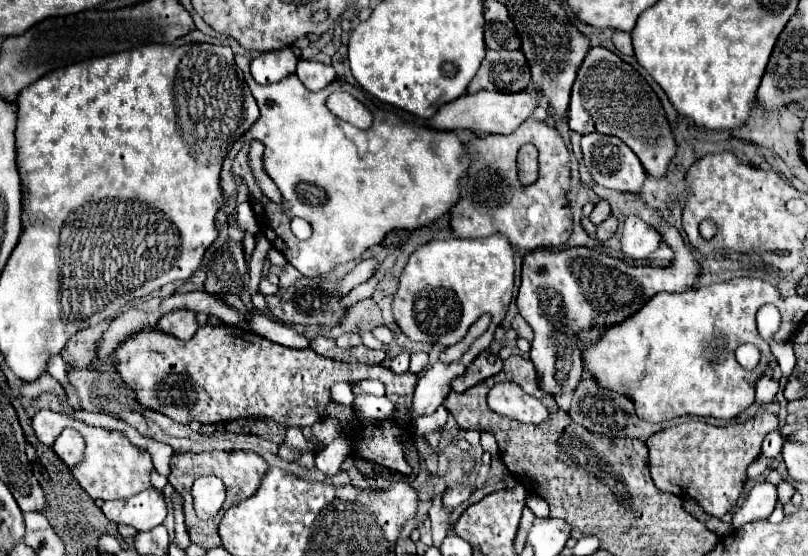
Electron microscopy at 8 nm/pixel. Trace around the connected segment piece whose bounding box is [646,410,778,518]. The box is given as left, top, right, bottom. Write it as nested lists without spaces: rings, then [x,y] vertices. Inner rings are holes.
[[[760,410],[754,418],[734,426],[712,426],[702,420],[692,420],[648,438],[650,474],[660,490],[672,492],[680,498],[694,498],[706,514],[722,518],[730,512],[742,494],[748,480],[746,468],[762,454],[762,440],[772,430],[778,430],[778,416]]]

